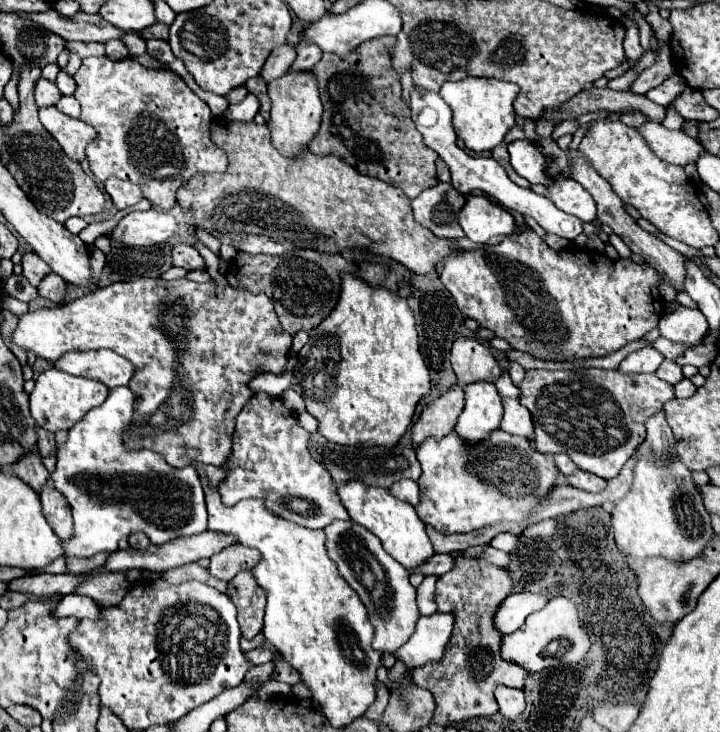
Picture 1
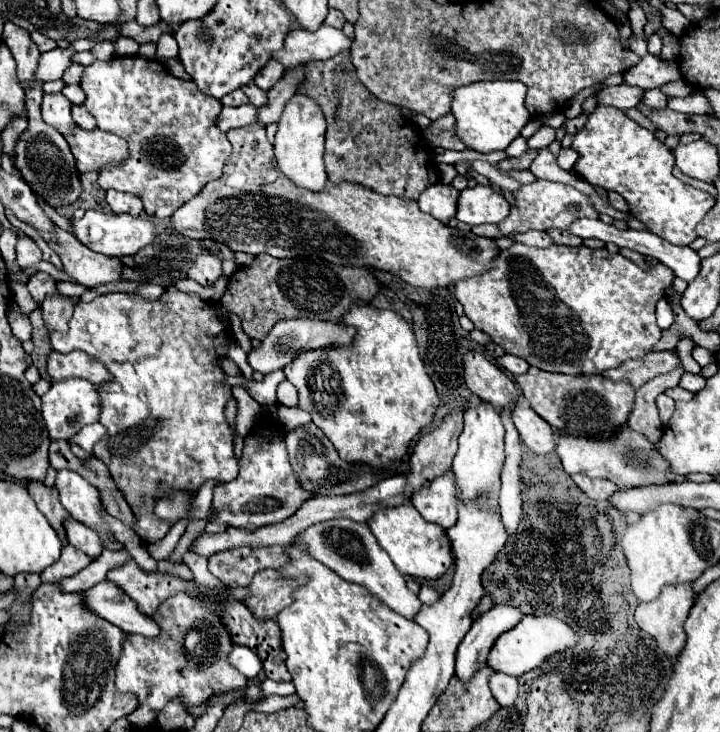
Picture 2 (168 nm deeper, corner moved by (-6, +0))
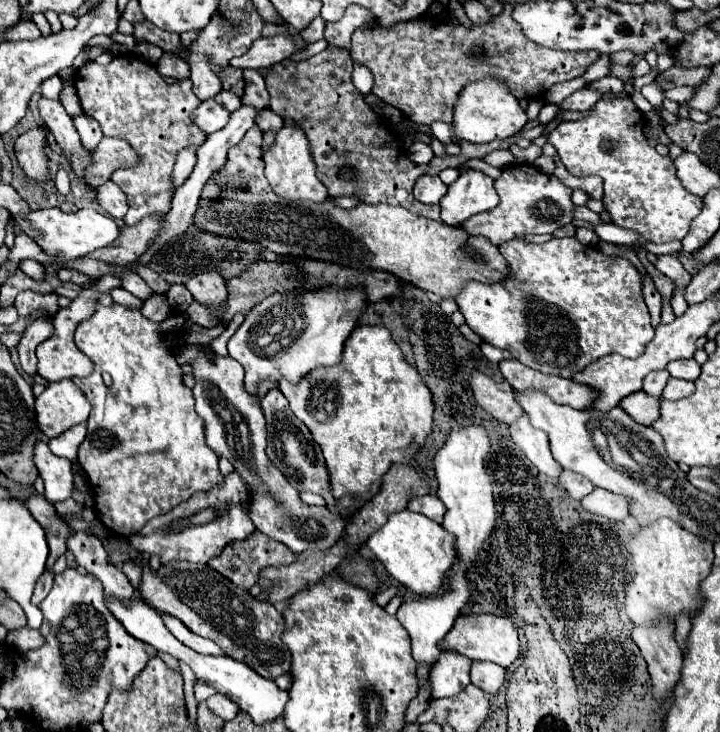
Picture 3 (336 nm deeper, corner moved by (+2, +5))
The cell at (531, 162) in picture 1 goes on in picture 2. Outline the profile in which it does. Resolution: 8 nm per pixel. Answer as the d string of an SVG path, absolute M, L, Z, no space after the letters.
M516 137L516 139L508 145L508 149L506 149L508 157L520 157L520 155L524 155L524 153L528 153L528 151L530 151L530 147L528 147L528 143L526 143L524 137Z

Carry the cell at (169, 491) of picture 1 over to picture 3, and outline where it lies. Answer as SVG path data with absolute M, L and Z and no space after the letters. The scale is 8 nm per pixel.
M36 442L34 446L34 464L40 472L40 478L44 480L46 498L50 502L66 500L72 494L72 470L70 460L58 458L50 452L48 444Z

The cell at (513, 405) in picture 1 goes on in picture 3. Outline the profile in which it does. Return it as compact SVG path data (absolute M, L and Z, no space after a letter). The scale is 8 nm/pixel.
M524 414L516 424L510 426L510 434L512 440L516 442L516 446L526 454L526 458L546 476L550 478L558 478L562 472L562 466L552 458L550 452L550 444L548 444L548 436L542 430L536 430L528 416Z

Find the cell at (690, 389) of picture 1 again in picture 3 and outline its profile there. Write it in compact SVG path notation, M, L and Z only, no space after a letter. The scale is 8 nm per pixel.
M690 358L690 360L672 360L666 370L674 378L684 378L684 380L696 380L700 376L700 364Z

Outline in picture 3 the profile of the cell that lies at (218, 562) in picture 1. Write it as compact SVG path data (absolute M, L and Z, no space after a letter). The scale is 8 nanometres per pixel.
M252 532L252 536L228 544L222 550L220 556L216 556L208 562L208 566L214 568L216 572L220 572L224 578L232 580L236 586L252 588L258 582L258 576L264 568L268 568L268 566L286 566L286 564L292 564L294 560L296 560L296 554L288 546L264 536L262 532Z

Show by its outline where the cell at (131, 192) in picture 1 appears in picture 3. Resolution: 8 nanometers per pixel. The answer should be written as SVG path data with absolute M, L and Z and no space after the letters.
M108 182L96 188L96 200L112 218L122 218L128 212L126 196L114 182Z

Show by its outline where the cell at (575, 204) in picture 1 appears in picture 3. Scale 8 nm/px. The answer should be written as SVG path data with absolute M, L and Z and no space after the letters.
M512 164L504 168L500 178L494 180L494 188L500 196L500 204L488 212L480 212L462 222L460 228L466 234L484 236L494 246L500 246L524 234L552 234L556 228L562 228L564 224L572 222L572 188L564 186L556 176L540 172L536 166Z

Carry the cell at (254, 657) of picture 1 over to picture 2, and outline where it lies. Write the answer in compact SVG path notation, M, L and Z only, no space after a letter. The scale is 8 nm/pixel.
M234 645L234 649L232 649L232 665L236 669L240 669L248 679L254 679L258 675L258 671L262 669L260 657L252 649L242 647L242 645Z

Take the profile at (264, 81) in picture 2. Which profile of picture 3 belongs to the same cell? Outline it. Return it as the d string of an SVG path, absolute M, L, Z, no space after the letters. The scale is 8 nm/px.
M244 70L244 96L242 96L242 104L244 106L252 106L256 110L264 110L268 108L270 96L264 84L264 78L260 76L258 70Z

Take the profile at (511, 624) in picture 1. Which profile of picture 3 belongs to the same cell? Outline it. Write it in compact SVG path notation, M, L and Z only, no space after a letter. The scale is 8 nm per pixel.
M444 652L438 658L438 662L432 666L428 678L432 700L444 696L456 696L460 690L464 690L470 684L468 664L472 664L472 660L464 656L456 656L454 652Z

